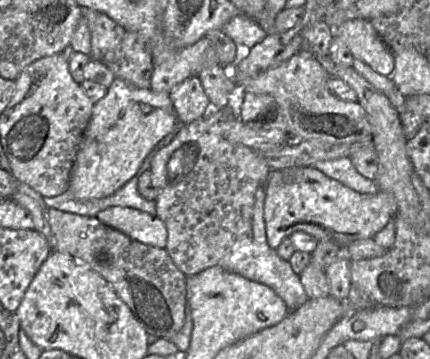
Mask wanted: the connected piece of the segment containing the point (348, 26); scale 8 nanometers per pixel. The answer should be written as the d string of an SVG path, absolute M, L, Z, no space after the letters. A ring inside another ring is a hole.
M347 18L337 29L332 30L334 36L349 48L354 58L362 60L376 72L391 77L395 66L393 52L369 20Z

